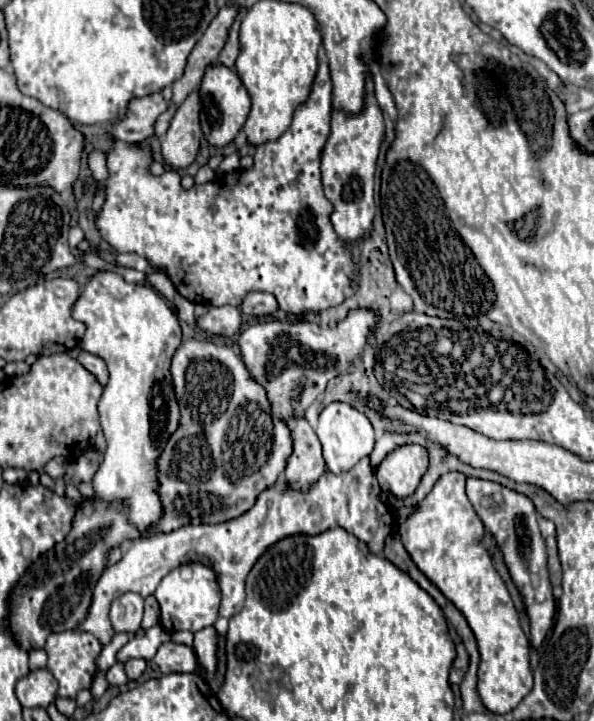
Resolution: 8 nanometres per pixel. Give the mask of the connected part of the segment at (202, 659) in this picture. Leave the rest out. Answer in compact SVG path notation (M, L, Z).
M209 626L209 628L203 628L195 634L195 644L193 644L193 650L197 654L197 662L209 672L213 674L215 672L215 666L217 666L217 658L215 658L215 650L217 650L217 640L215 640L215 628Z

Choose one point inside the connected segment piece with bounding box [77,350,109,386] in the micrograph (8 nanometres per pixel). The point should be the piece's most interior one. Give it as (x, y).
(95, 365)

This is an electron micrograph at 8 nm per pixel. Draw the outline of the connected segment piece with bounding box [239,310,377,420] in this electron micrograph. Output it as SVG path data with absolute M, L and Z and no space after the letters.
M351 310L349 316L333 328L321 328L313 322L275 320L243 330L239 336L239 346L251 376L265 386L273 412L279 418L289 420L295 414L303 416L317 394L325 390L327 382L333 376L349 370L349 366L361 354L375 322L377 316L371 310Z

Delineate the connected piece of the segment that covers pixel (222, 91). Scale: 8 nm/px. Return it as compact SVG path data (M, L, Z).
M211 64L205 70L203 82L199 84L197 92L199 92L199 104L201 104L199 118L201 118L201 128L203 128L205 138L209 140L209 144L217 148L229 144L237 136L237 132L243 128L243 122L247 120L247 114L251 108L249 94L239 74L223 64Z

